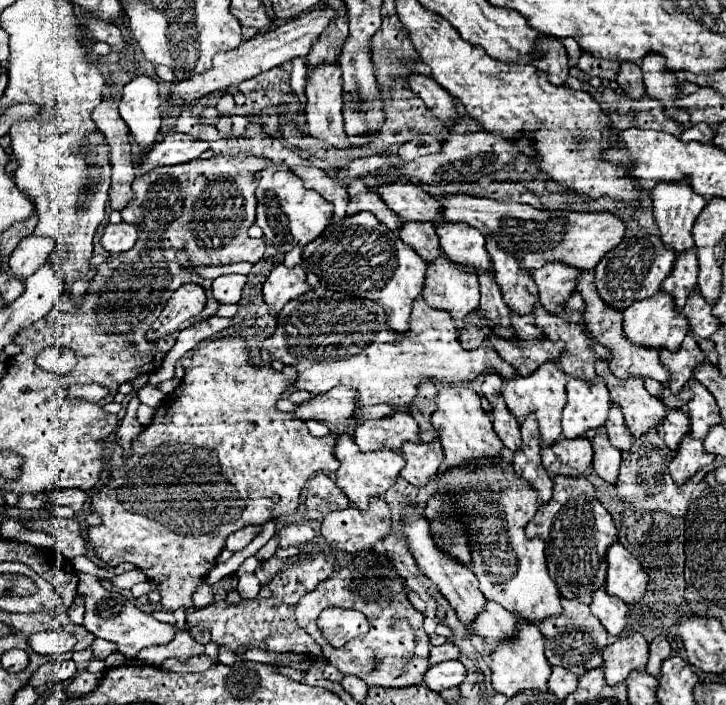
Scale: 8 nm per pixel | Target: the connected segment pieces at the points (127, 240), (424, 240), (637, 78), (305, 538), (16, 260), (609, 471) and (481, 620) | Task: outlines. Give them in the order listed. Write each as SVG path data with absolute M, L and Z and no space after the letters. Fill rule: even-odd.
M108 223L106 229L104 229L104 235L102 235L100 243L102 243L102 247L108 253L128 251L136 243L136 227L130 225L130 223L118 223L118 225Z
M402 223L398 235L406 245L414 247L424 261L432 261L442 253L432 223Z
M622 63L616 83L624 89L624 93L632 99L640 99L644 95L644 83L642 83L642 69L636 63Z
M304 523L286 525L278 531L278 549L288 549L288 547L300 549L302 545L310 543L314 539L314 535L316 533L310 525L304 525Z
M28 235L14 249L8 265L16 277L28 277L50 257L50 251L54 251L54 247L56 245L52 239L40 235Z
M598 427L586 433L586 437L592 441L592 449L594 449L594 469L596 473L608 481L608 483L616 483L616 475L618 475L618 467L620 467L620 451L616 447L612 447L606 429Z
M486 601L486 607L478 619L474 619L472 627L468 627L470 635L478 635L488 641L498 641L504 635L510 635L514 629L514 615L500 607L494 601Z

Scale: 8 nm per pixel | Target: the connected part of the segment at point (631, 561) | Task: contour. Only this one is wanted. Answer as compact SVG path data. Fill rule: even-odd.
M614 541L606 551L606 591L620 597L624 603L638 603L646 591L648 575L620 541Z

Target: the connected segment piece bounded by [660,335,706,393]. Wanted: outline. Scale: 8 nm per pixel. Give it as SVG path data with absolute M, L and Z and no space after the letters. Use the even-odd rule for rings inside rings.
M686 335L678 351L660 351L660 363L670 371L670 391L678 393L692 377L696 365L704 359L706 355L700 351L696 339L690 335Z

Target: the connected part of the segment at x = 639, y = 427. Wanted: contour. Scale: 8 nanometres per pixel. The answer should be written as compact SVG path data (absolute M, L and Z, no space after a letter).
M606 359L596 361L596 373L604 377L610 399L622 407L626 425L634 437L640 437L666 417L666 407L644 389L642 379L618 379L610 371Z

